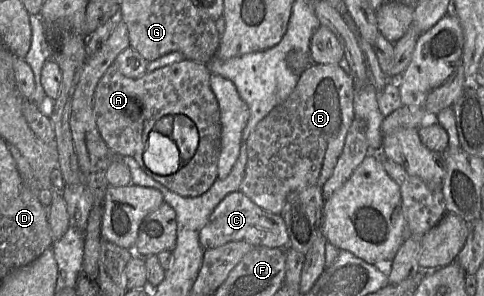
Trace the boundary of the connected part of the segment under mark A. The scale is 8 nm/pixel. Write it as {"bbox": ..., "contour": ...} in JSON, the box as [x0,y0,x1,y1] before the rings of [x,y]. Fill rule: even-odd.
{"bbox":[93,60,221,197],"contour":[[[182,60],[168,66],[147,72],[138,78],[124,76],[114,62],[99,80],[93,99],[93,110],[98,131],[108,147],[119,156],[134,158],[142,170],[151,178],[170,191],[183,197],[197,197],[204,194],[216,181],[218,175],[218,159],[221,147],[220,110],[217,99],[210,87],[210,75],[206,64],[191,60]],[[165,115],[185,115],[196,125],[199,144],[194,156],[177,172],[171,175],[159,175],[150,170],[144,163],[144,150],[149,133],[155,123]]]}

